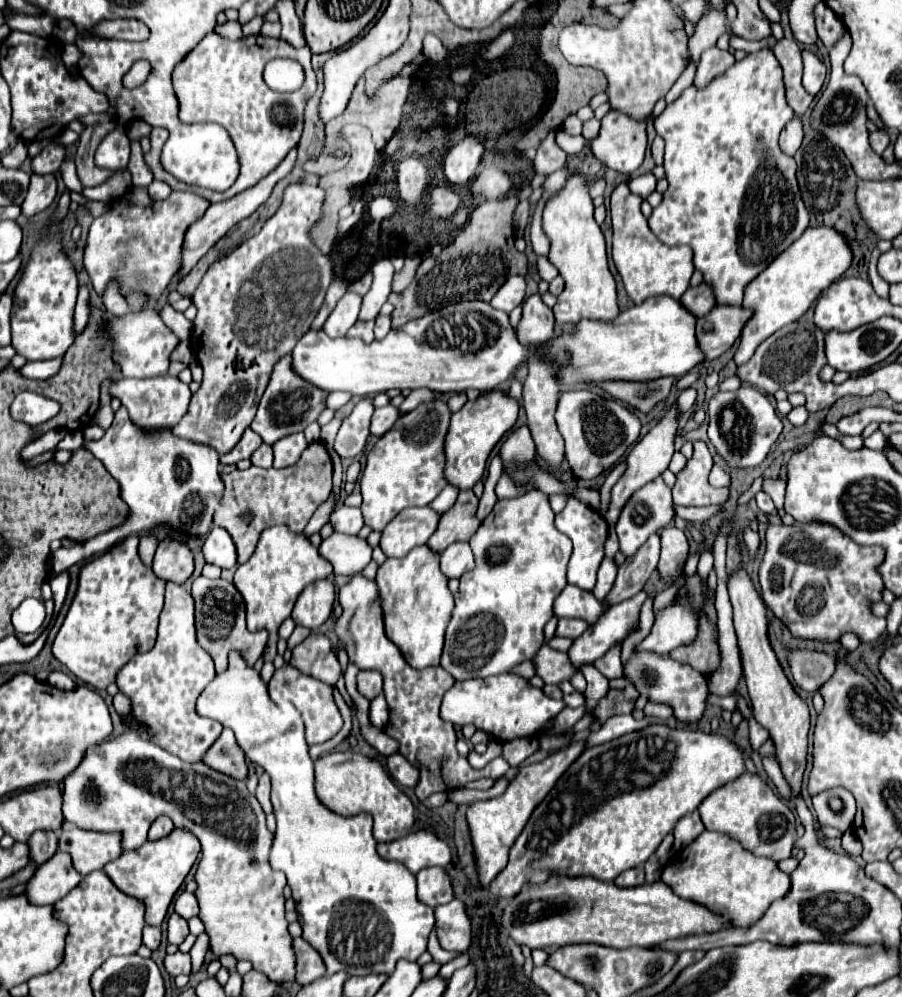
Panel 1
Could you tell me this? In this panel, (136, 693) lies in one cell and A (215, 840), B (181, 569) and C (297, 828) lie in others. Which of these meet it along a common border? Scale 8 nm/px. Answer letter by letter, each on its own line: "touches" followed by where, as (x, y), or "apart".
A: touches (169, 752)
B: touches (174, 582)
C: touches (198, 711)

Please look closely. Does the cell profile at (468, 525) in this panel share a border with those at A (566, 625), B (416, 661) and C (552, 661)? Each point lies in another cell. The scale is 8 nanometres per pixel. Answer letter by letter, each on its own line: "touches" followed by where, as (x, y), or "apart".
A: apart
B: touches (432, 549)
C: apart

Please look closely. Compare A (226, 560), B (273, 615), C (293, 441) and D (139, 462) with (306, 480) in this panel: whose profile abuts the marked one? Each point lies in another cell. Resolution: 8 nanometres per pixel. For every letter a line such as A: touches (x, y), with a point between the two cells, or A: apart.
A: touches (231, 539)
B: touches (263, 532)
C: touches (294, 463)
D: touches (219, 499)

